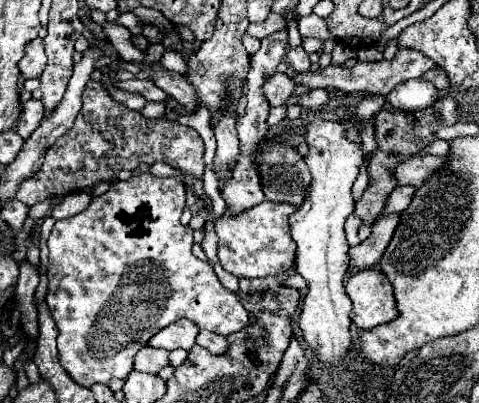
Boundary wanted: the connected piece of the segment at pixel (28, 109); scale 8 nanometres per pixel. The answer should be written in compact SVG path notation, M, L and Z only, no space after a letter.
M30 99L22 105L22 117L18 121L18 135L22 139L28 139L40 125L42 121L42 109L44 105L40 105L40 101L36 99Z

